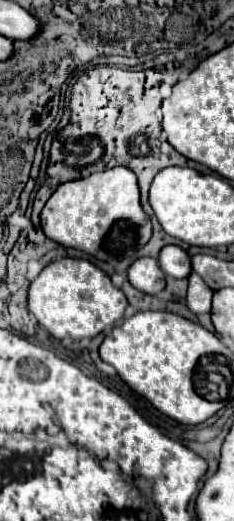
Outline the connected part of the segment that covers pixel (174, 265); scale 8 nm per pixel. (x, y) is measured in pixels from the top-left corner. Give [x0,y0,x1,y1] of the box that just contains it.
[158,246,192,278]

